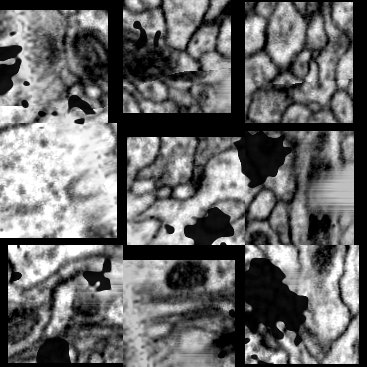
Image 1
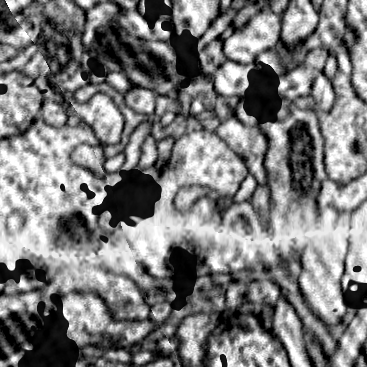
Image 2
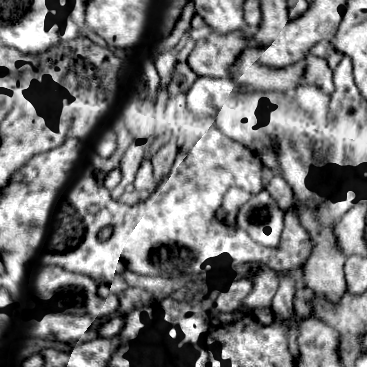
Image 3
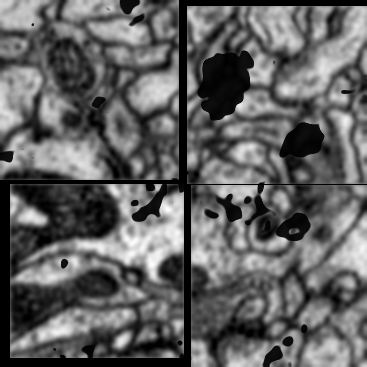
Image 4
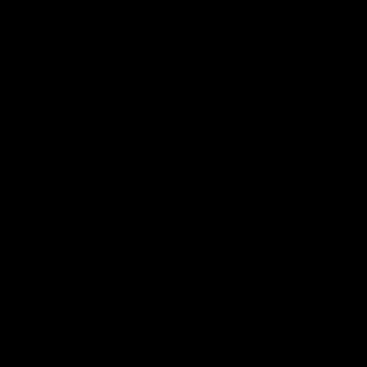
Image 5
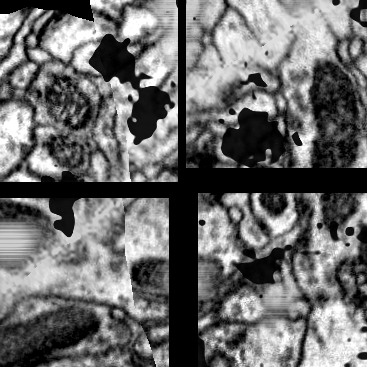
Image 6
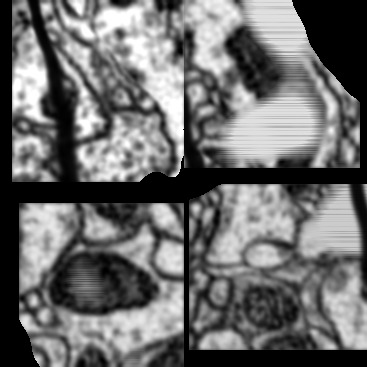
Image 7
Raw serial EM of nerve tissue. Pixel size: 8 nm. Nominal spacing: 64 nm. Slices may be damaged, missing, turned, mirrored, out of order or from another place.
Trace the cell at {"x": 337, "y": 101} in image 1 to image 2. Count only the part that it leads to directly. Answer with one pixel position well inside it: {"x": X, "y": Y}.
{"x": 323, "y": 89}

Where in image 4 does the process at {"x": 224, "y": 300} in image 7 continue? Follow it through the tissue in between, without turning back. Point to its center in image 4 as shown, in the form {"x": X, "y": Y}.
{"x": 10, "y": 49}

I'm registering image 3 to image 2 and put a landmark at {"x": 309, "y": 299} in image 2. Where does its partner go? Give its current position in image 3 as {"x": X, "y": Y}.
{"x": 308, "y": 299}

